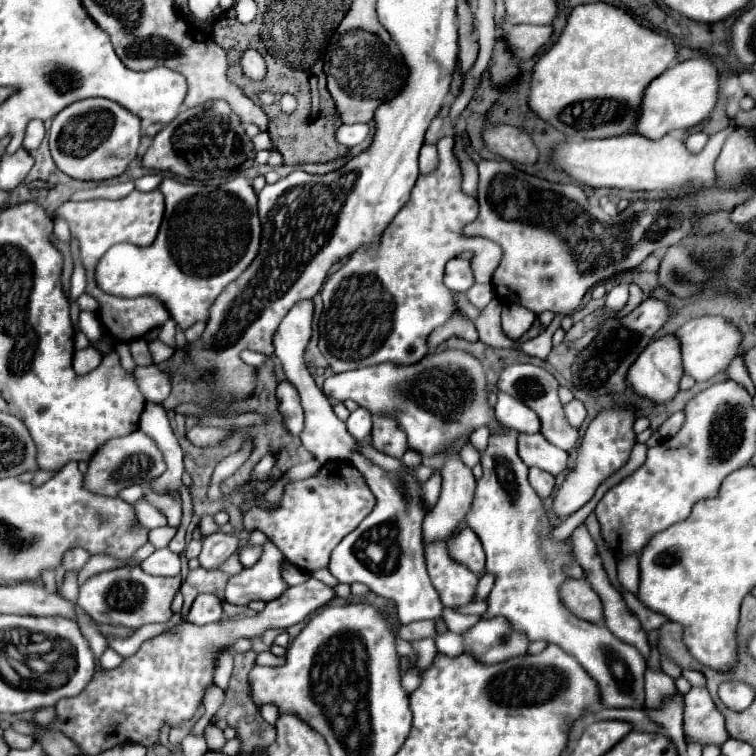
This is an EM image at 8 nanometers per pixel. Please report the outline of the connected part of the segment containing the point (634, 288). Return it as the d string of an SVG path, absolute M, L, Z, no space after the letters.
M630 285L630 299L628 299L628 303L626 303L614 317L616 317L616 319L626 317L630 311L634 311L634 307L638 307L638 303L642 303L642 299L644 299L642 289L640 289L638 285Z

